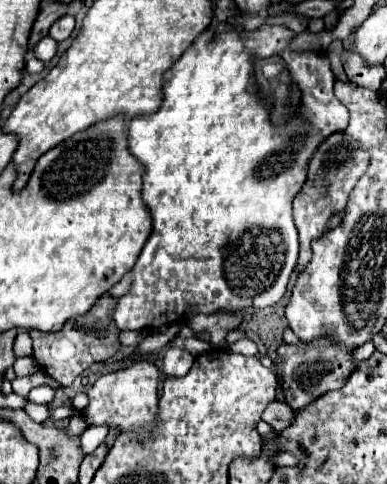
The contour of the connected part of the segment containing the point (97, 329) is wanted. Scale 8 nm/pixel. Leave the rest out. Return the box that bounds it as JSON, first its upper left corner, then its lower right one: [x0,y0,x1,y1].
[30,295,122,385]

